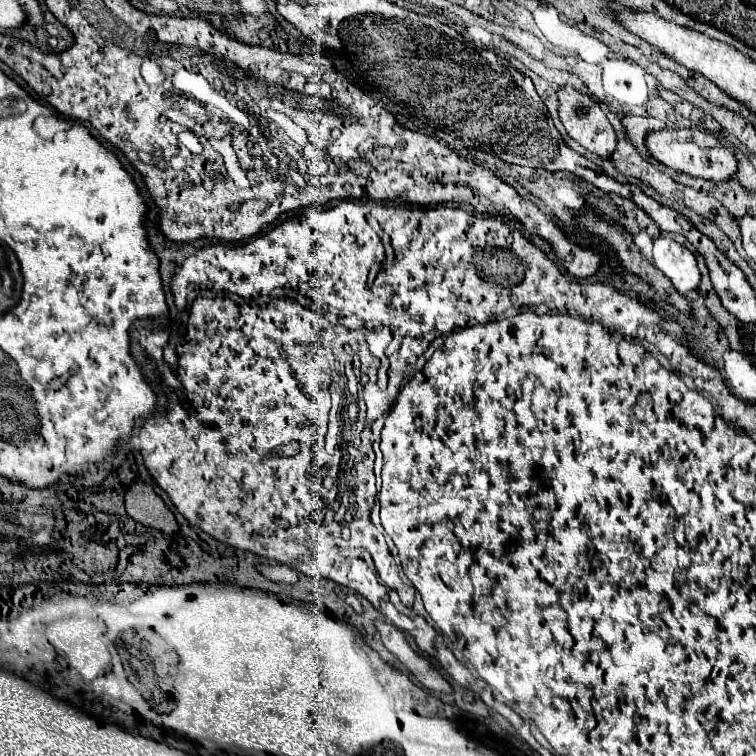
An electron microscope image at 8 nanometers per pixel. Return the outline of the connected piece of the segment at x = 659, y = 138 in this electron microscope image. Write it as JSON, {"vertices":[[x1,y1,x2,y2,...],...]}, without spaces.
{"vertices":[[662,129,662,131,654,131,652,135,648,135,646,139,650,153,664,163,666,167,672,167,674,171,680,173,688,173,692,177,700,177,700,179,710,179,710,181,730,181,736,171,738,171,738,159,736,155,726,149,712,133,706,133,704,129]]}

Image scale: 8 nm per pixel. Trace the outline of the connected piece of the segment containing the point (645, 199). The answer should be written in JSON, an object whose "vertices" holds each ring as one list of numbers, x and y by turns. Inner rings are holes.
{"vertices":[[640,189,638,195,634,193,634,201,636,201,636,205,640,205,640,207,654,219,654,223,656,223,662,231,682,233,682,235,688,239,688,229,680,227,680,223,676,221,676,219,678,219,678,213,676,213,676,211,672,211,672,209,666,207,666,205,660,205,656,199,648,197,642,189]]}

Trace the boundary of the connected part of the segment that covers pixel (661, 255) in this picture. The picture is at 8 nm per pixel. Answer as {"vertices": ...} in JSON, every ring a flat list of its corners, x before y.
{"vertices":[[660,237,654,241,654,265,672,281,678,293,694,291,700,285,700,269,696,265,696,257,684,245]]}

